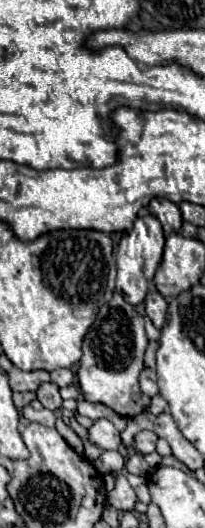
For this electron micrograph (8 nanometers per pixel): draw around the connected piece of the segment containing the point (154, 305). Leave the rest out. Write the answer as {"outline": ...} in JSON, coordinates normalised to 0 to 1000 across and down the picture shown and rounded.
{"outline":[[[766,551],[727,555],[717,566],[707,566],[707,589],[717,589],[727,604],[746,608],[746,616],[766,623],[785,623],[795,612],[805,612],[805,597],[815,597],[815,570],[805,570],[805,563],[785,555],[766,555]]]}

